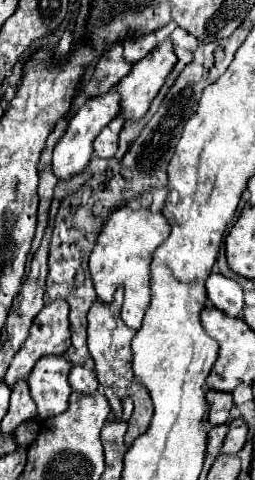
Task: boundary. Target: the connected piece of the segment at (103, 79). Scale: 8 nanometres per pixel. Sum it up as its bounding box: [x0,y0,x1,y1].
[84,43,132,97]

